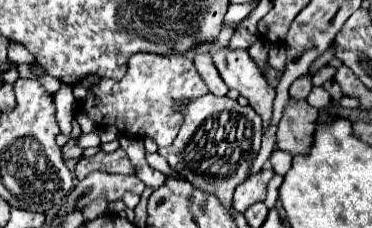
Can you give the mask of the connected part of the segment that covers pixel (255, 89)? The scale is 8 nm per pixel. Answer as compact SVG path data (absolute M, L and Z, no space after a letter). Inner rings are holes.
M221 47L211 55L211 59L215 61L215 67L219 69L219 75L223 77L225 85L229 89L237 89L261 115L263 125L267 127L271 119L275 89L265 81L261 69L249 57L249 53L245 49Z

